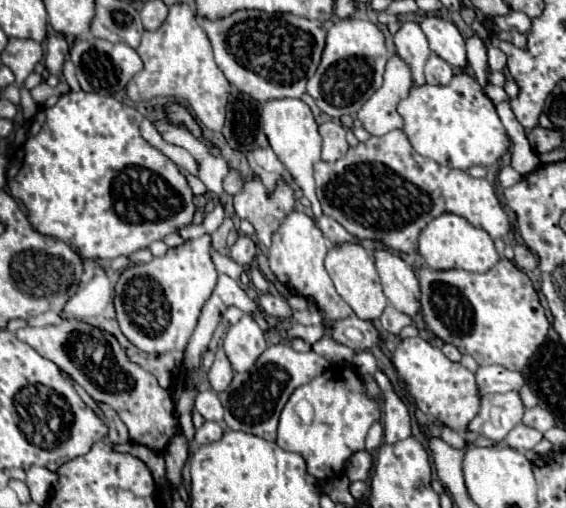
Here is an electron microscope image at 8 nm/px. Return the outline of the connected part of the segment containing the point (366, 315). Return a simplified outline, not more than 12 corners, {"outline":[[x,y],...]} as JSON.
{"outline":[[333,244],[327,268],[339,296],[359,318],[387,304],[371,254]]}

